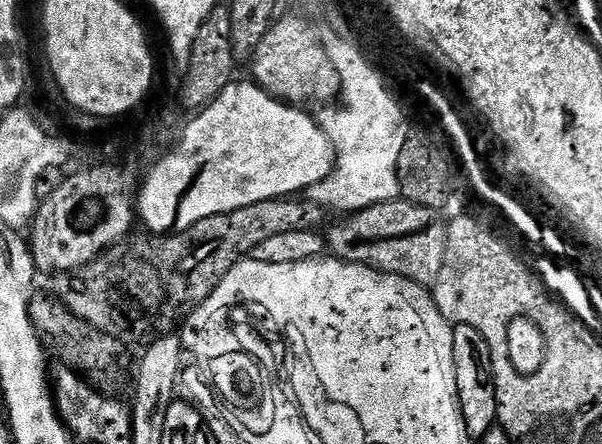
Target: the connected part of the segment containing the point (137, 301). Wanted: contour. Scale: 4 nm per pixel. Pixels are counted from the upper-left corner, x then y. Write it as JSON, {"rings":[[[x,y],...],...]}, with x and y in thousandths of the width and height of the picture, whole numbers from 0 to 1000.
{"rings":[[[487,439],[482,444],[468,444],[457,453],[437,453],[435,457],[415,457],[415,466],[395,466],[395,475],[382,475],[369,484],[349,484],[349,493],[336,493],[329,502],[322,502],[322,511],[316,511],[301,525],[281,525],[277,529],[238,529],[239,534],[226,534],[228,529],[214,529],[204,543],[198,543],[193,552],[184,552],[171,570],[153,586],[146,597],[138,597],[128,606],[118,606],[115,615],[95,615],[86,642],[85,658],[90,662],[95,678],[103,685],[123,709],[130,709],[130,718],[136,718],[146,730],[151,741],[158,741],[161,750],[174,761],[188,759],[193,768],[239,768],[238,773],[251,770],[261,759],[271,759],[284,752],[286,741],[297,723],[306,723],[314,712],[324,707],[326,696],[336,682],[342,682],[342,673],[349,673],[352,658],[362,646],[362,637],[369,637],[369,628],[397,588],[417,581],[422,556],[430,556],[442,538],[450,538],[453,529],[468,529],[480,520],[508,520],[510,516],[525,520],[533,511],[542,475],[532,464],[522,459],[520,453],[500,448],[497,441]]]}

